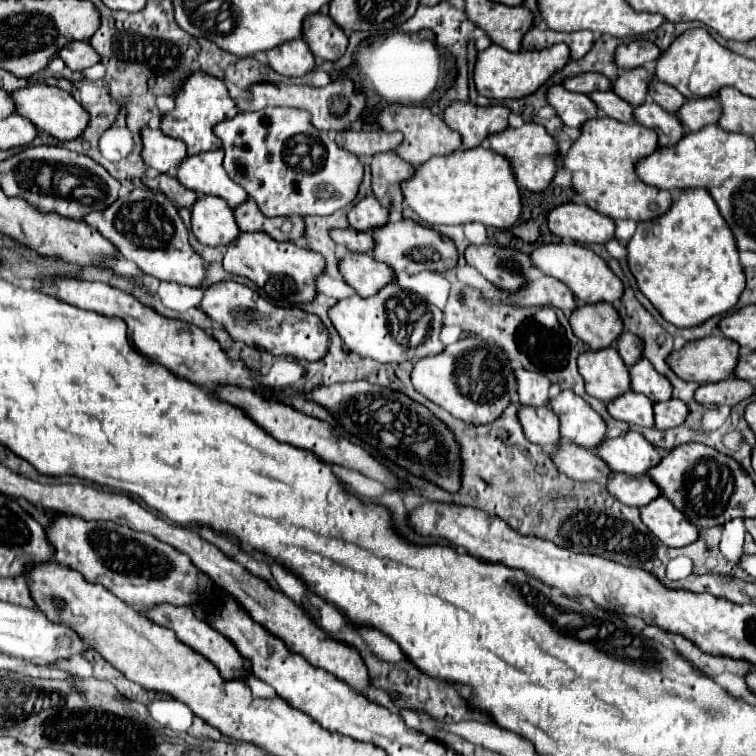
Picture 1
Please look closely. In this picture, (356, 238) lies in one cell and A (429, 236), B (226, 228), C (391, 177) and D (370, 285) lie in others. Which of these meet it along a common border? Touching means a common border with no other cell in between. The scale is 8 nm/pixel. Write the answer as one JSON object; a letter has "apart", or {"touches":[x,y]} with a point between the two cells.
{"A":{"touches":[372,241]},"B":"apart","C":"apart","D":{"touches":[356,251]}}

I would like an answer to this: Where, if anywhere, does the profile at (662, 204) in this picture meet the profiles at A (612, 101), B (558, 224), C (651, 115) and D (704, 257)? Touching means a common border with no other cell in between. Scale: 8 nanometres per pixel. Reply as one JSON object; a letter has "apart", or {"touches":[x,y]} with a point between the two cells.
{"A":{"touches":[617,119]},"B":{"touches":[595,210]},"C":{"touches":[650,129]},"D":{"touches":[661,215]}}

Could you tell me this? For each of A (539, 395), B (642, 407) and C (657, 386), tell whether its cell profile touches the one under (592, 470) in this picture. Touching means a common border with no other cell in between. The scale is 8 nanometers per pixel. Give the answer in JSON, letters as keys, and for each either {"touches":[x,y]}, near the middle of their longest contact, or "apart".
{"A":"apart","B":"apart","C":"apart"}

